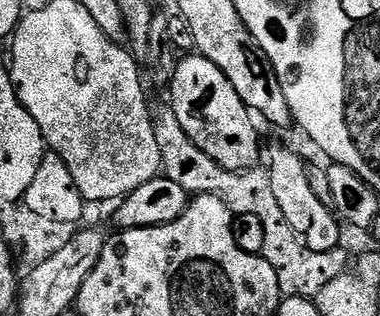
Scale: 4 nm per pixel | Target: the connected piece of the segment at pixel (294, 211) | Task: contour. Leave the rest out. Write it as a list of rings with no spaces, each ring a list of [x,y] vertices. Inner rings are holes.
[[[282,150],[268,166],[270,176],[274,179],[276,196],[279,197],[285,223],[306,242],[308,248],[316,252],[328,253],[343,245],[342,226],[339,215],[332,209],[331,203],[318,195],[310,174],[306,171],[306,162],[294,150]],[[339,222],[339,223],[338,223]],[[342,225],[342,226],[341,226]]]

